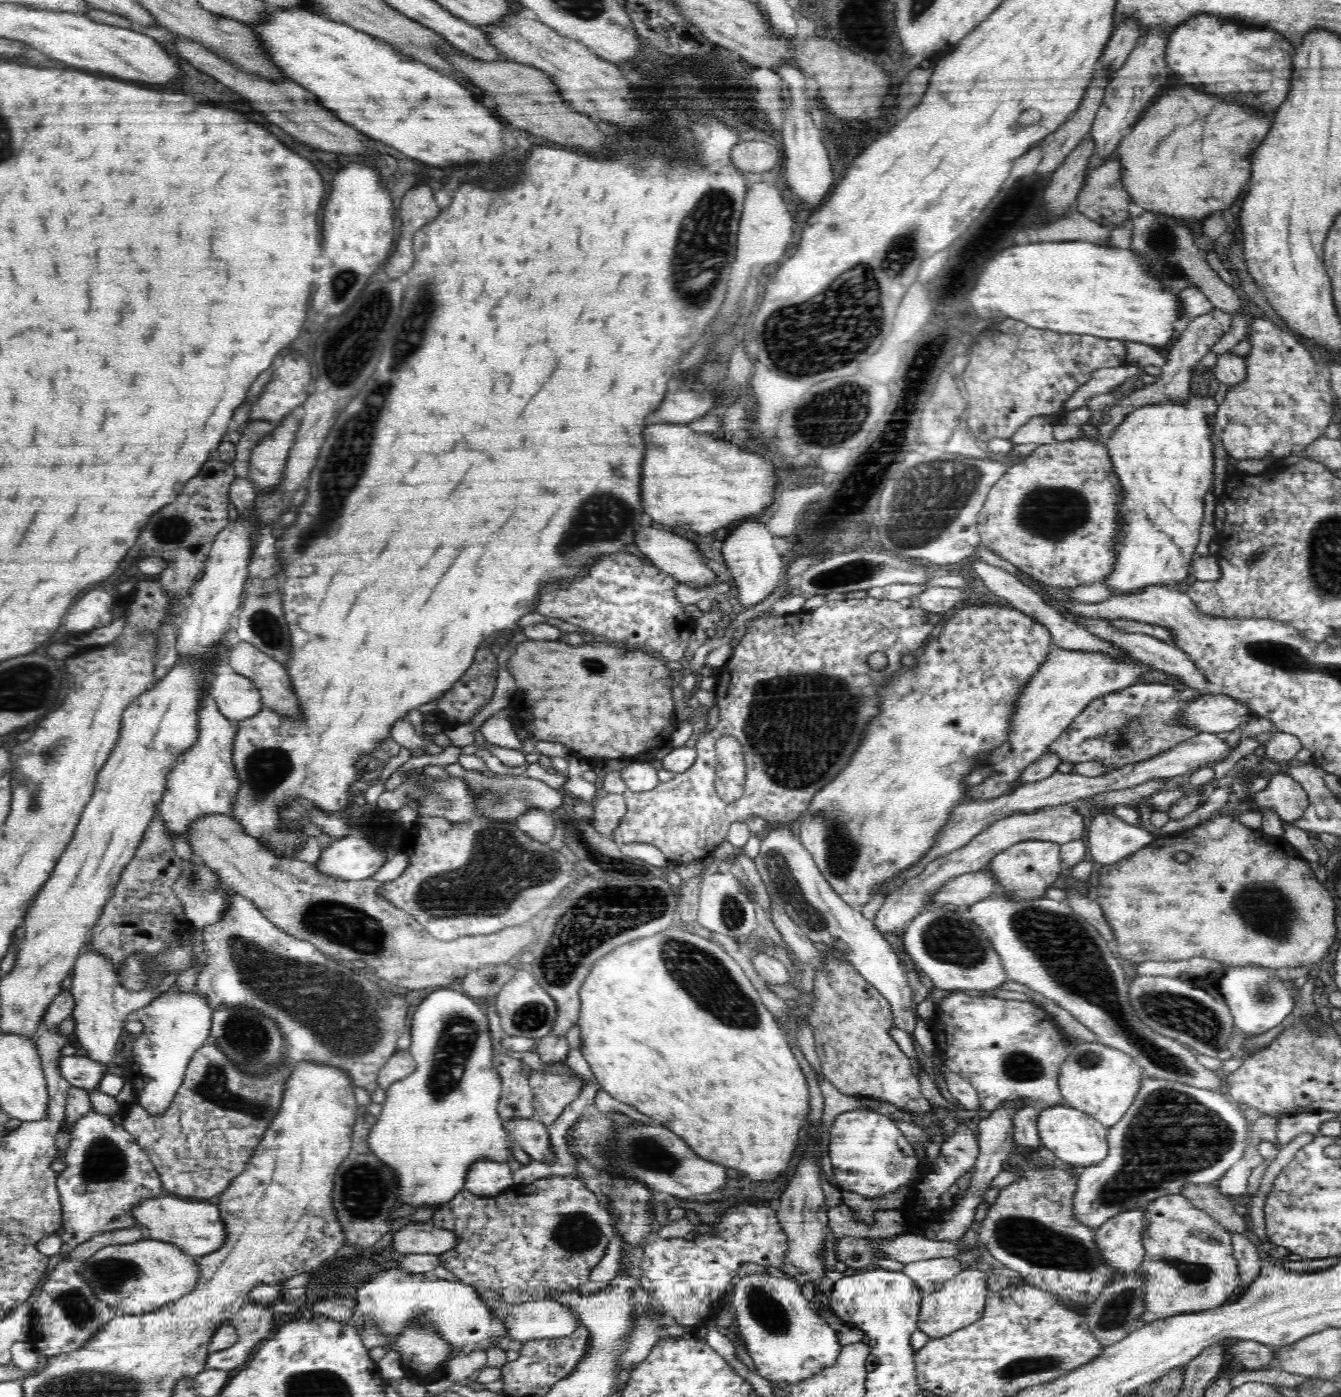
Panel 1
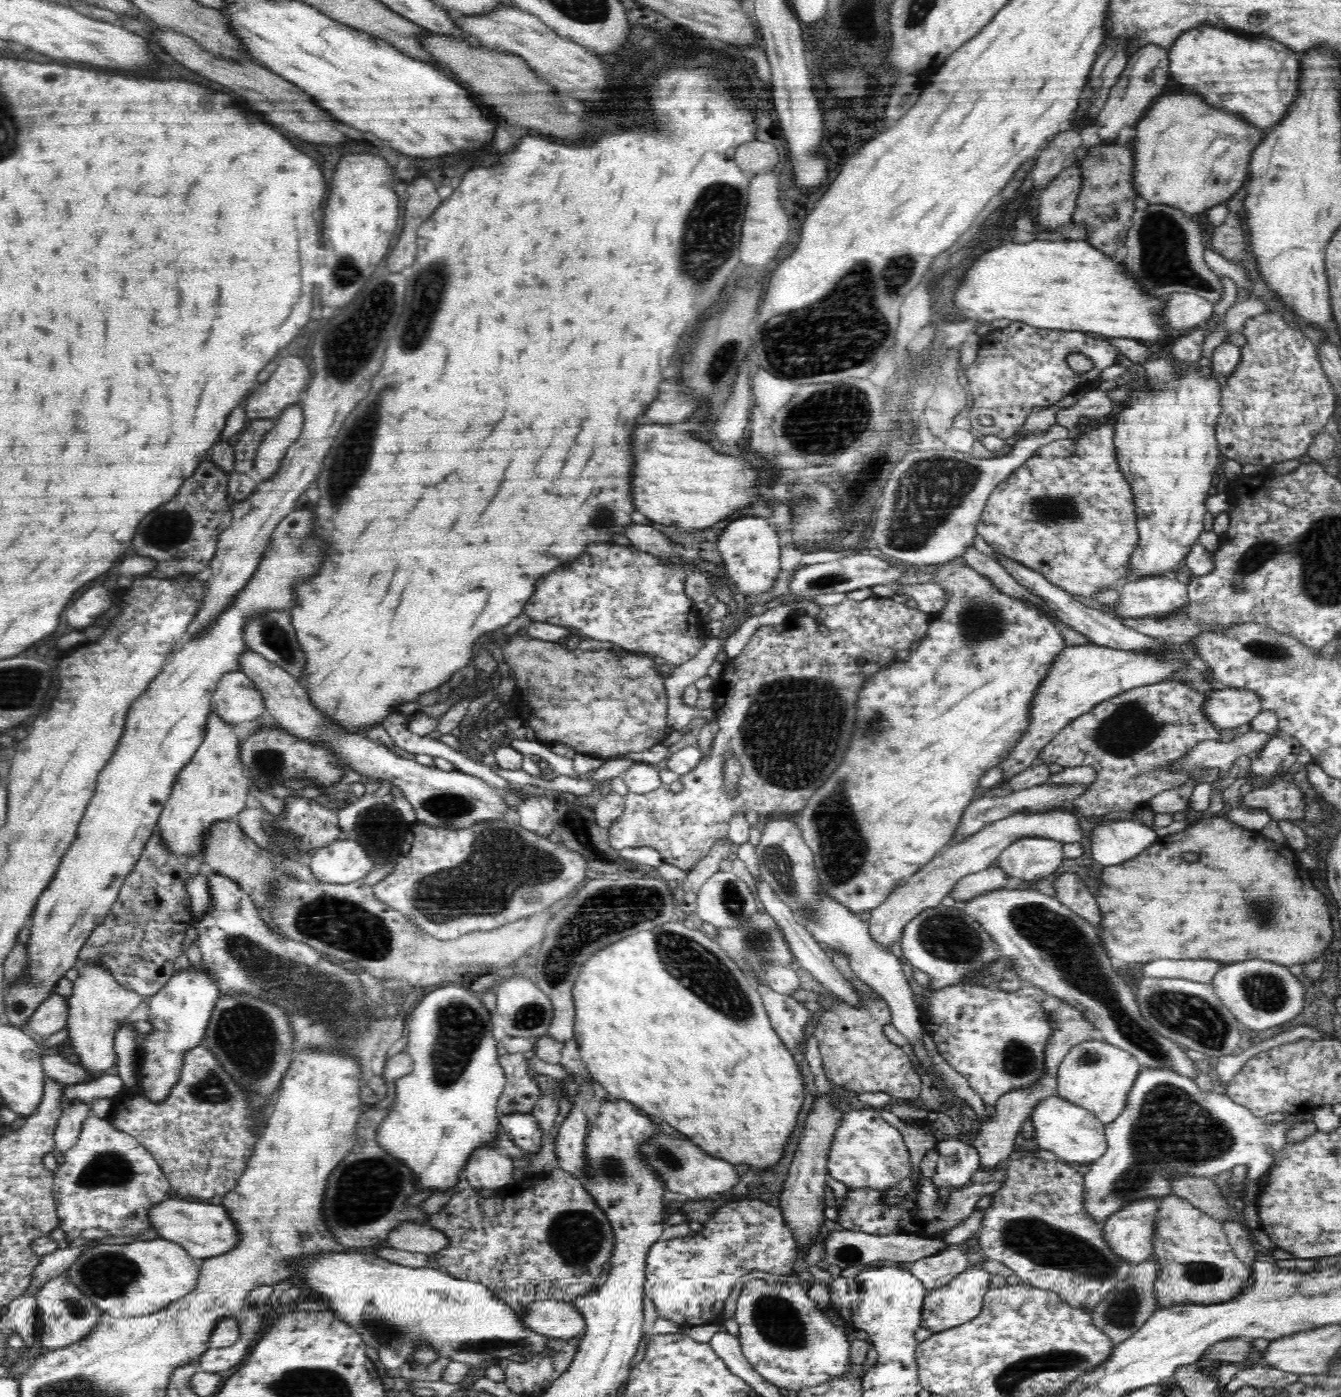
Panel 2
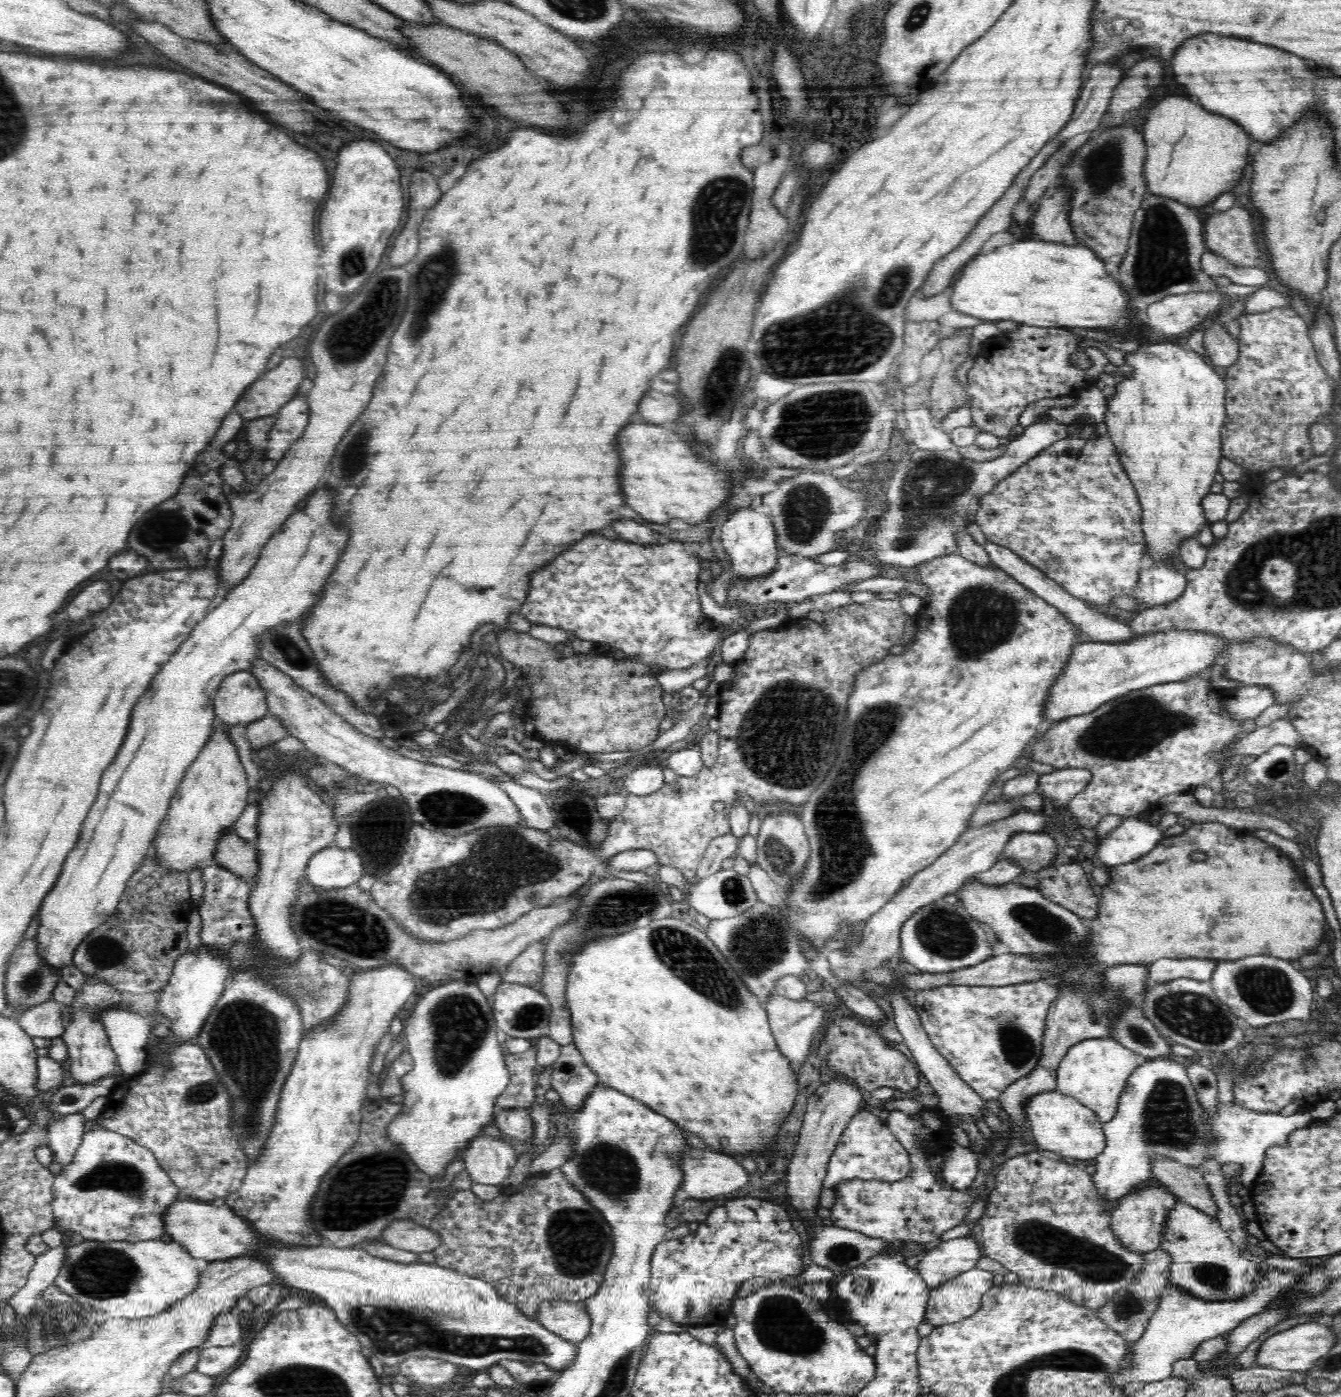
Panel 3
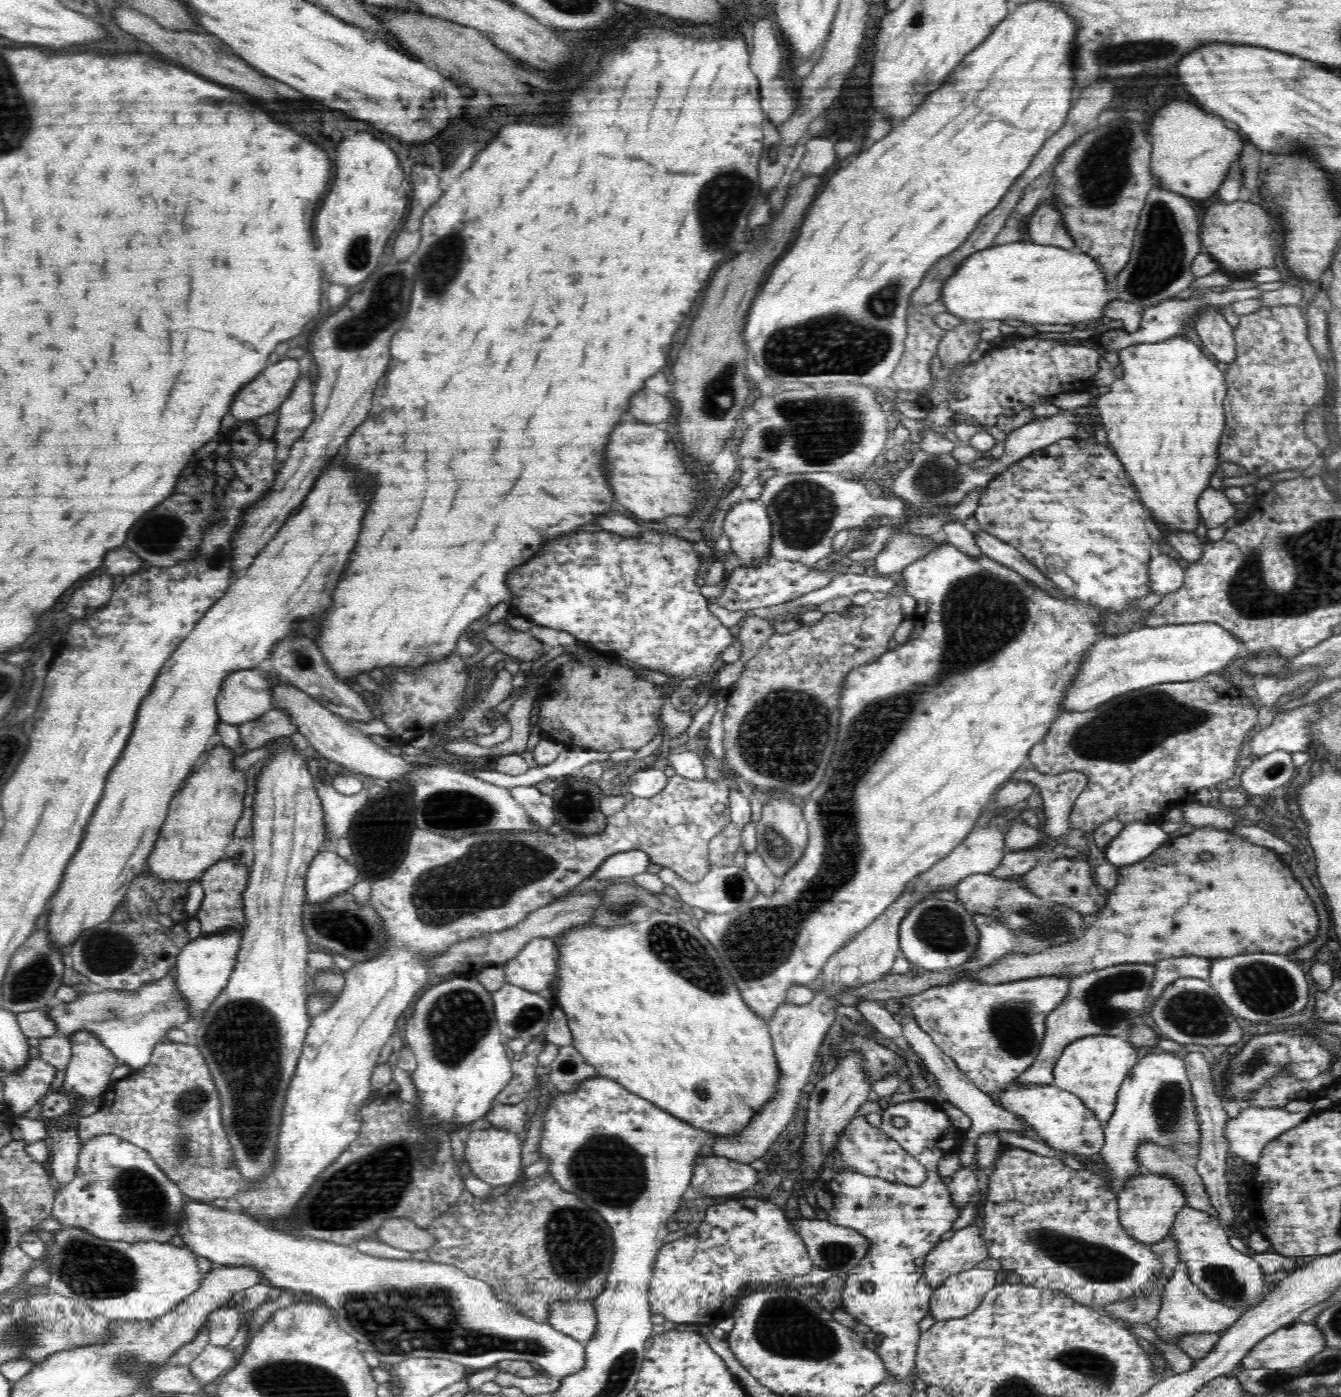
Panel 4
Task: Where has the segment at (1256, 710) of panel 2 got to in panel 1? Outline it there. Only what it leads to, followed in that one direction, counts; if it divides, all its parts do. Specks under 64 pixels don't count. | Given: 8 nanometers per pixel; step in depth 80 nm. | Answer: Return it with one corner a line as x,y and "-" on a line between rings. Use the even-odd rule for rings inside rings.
1207,694
1186,706
1179,724
1200,732
1217,733
1236,730
1254,716
1250,707
1228,695

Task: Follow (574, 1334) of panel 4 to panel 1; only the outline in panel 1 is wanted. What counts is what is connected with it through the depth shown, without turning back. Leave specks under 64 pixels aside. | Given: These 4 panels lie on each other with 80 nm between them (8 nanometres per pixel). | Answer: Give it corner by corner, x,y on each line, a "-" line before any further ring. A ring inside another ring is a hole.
538,1299
503,1309
508,1337
524,1344
534,1339
570,1336
578,1326
578,1316
562,1303

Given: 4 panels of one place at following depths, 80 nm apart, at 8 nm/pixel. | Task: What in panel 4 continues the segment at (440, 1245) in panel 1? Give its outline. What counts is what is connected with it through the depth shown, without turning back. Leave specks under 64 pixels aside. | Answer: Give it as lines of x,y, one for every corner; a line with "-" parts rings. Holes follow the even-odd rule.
405,1218
388,1219
375,1233
382,1242
412,1253
427,1250
435,1241
427,1229
420,1228
411,1219

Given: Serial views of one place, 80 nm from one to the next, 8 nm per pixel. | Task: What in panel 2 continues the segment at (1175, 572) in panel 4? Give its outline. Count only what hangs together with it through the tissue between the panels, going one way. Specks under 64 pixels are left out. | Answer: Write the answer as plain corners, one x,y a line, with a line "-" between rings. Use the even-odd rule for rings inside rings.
1152,575
1127,581
1121,586
1118,606
1112,606
1117,616
1127,618
1165,617
1180,610
1188,600
1187,585
1172,575

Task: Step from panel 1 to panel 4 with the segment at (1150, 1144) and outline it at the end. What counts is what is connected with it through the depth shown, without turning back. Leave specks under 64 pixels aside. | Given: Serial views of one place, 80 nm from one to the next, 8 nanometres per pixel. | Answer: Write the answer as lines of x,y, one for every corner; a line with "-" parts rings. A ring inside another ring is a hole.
1157,1050
1141,1058
1123,1080
1112,1116
1104,1122
1105,1144
1100,1155
1108,1169
1108,1181
1118,1192
1118,1184
1126,1184
1131,1176
1140,1175
1136,1163
1138,1146
1152,1142
1176,1152
1179,1156
1198,1158
1200,1123
1187,1077
1186,1065
1173,1052
-
1244,1106
1237,1117
1228,1117
1228,1120
1226,1120
1225,1136
1229,1141
1230,1157
1237,1157
1243,1163
1250,1164
1255,1168
1256,1174
1258,1162
1266,1144
1270,1144
1274,1138
1282,1136
1284,1132
1304,1124
1304,1121
1310,1115
1311,1112
1289,1112
1286,1107

